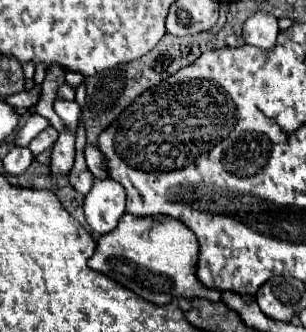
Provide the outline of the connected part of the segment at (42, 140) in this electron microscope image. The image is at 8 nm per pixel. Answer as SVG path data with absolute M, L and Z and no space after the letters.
M48 125L46 127L46 131L42 131L32 143L30 143L30 151L32 151L32 155L40 155L40 153L44 153L46 149L50 149L54 143L56 143L56 139L58 139L58 131L52 127L52 125Z

